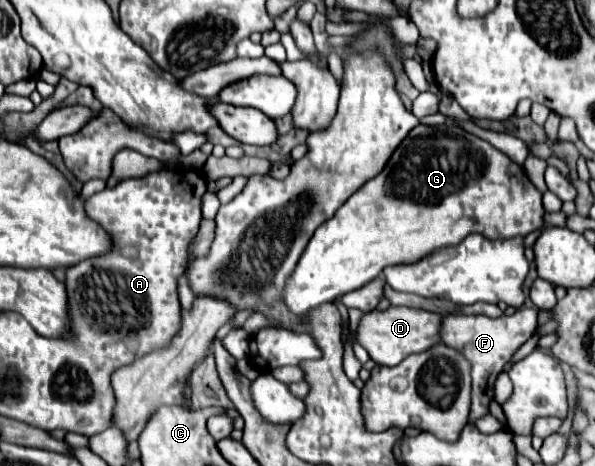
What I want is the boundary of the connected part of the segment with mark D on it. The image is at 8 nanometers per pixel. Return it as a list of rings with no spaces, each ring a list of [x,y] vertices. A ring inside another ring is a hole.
[[[391,306],[387,310],[371,310],[363,314],[355,340],[369,352],[371,360],[381,366],[397,366],[403,358],[409,354],[417,354],[423,350],[429,350],[439,338],[439,326],[441,326],[441,316],[427,312],[427,310],[417,310],[417,308],[405,308],[405,306]]]

